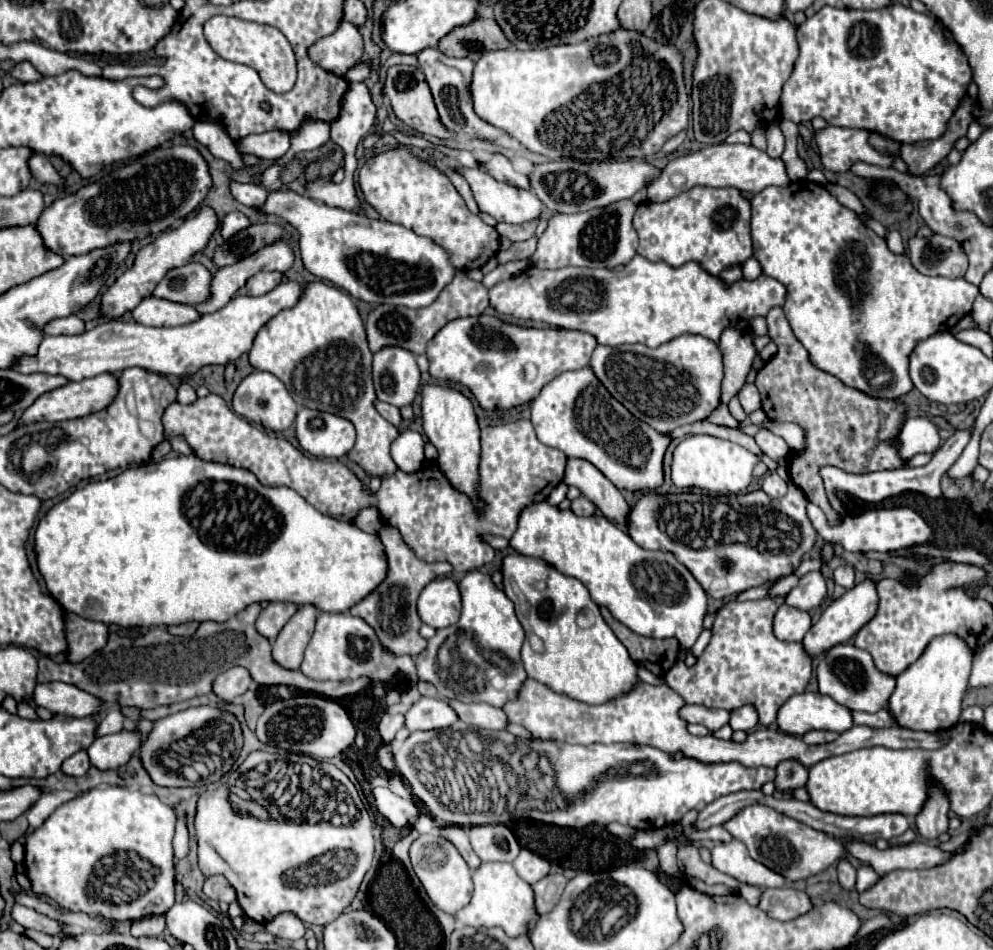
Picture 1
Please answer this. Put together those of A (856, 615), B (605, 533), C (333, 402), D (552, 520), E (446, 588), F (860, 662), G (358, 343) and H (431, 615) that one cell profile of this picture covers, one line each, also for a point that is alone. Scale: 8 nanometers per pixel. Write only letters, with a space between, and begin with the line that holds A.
A
B D
C G
E H
F

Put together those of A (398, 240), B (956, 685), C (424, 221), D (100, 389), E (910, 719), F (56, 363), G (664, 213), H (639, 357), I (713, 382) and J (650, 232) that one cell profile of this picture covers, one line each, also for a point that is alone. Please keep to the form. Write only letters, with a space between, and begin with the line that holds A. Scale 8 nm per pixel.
A
B E
C
D
F
G J
H I

